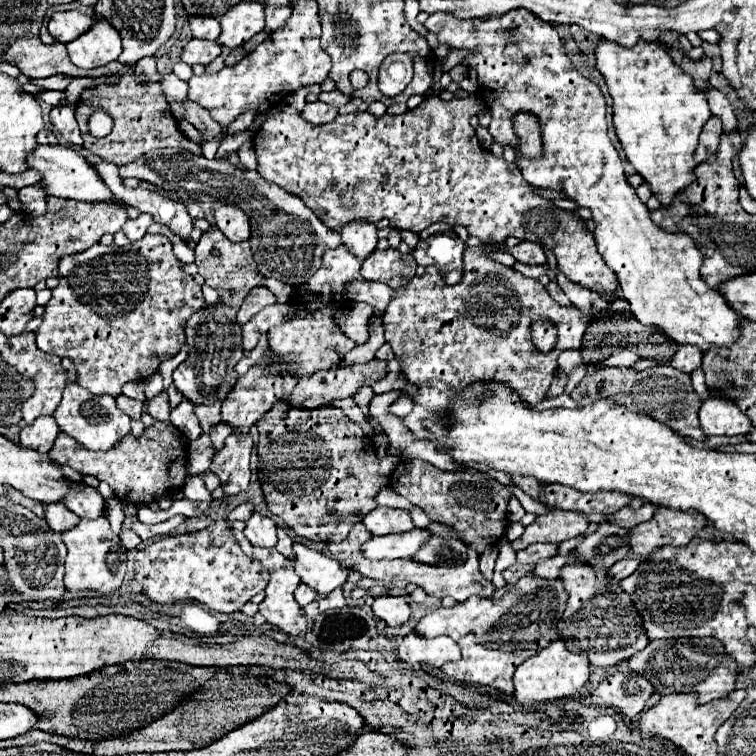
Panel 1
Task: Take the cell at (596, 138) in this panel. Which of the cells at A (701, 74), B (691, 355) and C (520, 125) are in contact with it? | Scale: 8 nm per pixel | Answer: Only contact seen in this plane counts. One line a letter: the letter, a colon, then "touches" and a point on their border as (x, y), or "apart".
A: apart
B: touches (691, 344)
C: touches (518, 140)

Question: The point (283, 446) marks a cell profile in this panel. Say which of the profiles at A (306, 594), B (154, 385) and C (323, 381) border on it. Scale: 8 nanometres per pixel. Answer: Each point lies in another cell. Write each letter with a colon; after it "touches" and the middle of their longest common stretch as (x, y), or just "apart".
A: apart
B: apart
C: touches (303, 407)

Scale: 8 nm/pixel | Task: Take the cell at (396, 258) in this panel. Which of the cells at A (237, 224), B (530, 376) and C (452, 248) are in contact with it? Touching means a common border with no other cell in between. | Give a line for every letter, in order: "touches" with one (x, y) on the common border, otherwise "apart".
A: apart
B: touches (405, 284)
C: touches (414, 259)

